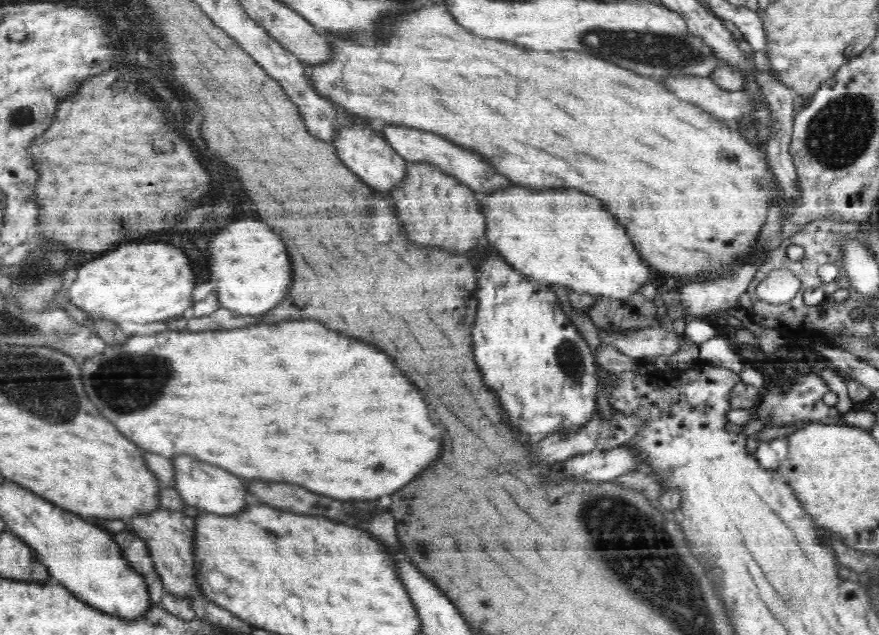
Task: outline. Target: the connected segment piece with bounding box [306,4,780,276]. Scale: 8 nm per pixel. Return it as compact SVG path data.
M444 4L432 6L432 10L420 10L420 14L412 14L412 18L404 18L404 22L396 26L396 34L388 34L384 42L400 42L400 46L372 46L372 50L368 50L368 46L356 46L356 42L344 42L344 38L334 38L332 46L338 50L332 62L312 66L312 76L311 65L306 64L312 87L320 96L330 98L332 102L340 104L344 110L356 114L357 117L369 120L378 118L396 126L410 126L434 134L444 134L444 138L452 138L452 142L464 142L464 147L476 146L470 150L484 150L488 158L496 158L496 162L500 162L500 166L492 162L496 171L508 174L511 182L520 182L520 186L528 186L534 190L574 188L590 196L596 196L598 200L602 200L604 208L616 216L620 226L624 226L628 234L632 234L632 242L640 246L640 254L648 258L648 264L670 276L698 276L702 272L710 274L720 270L732 272L734 268L738 268L736 262L744 258L742 254L750 254L752 246L757 243L760 227L764 225L768 216L770 196L776 196L780 192L776 175L770 174L766 166L766 149L760 148L761 144L756 144L756 138L754 144L750 144L736 130L726 128L723 119L718 117L714 120L708 114L704 114L708 111L678 100L672 92L668 92L662 86L663 83L589 54L578 54L570 50L568 54L534 52L524 46L512 46L510 42L492 42L488 38L476 38L476 34L468 34L468 30L458 26L452 14L444 10Z

